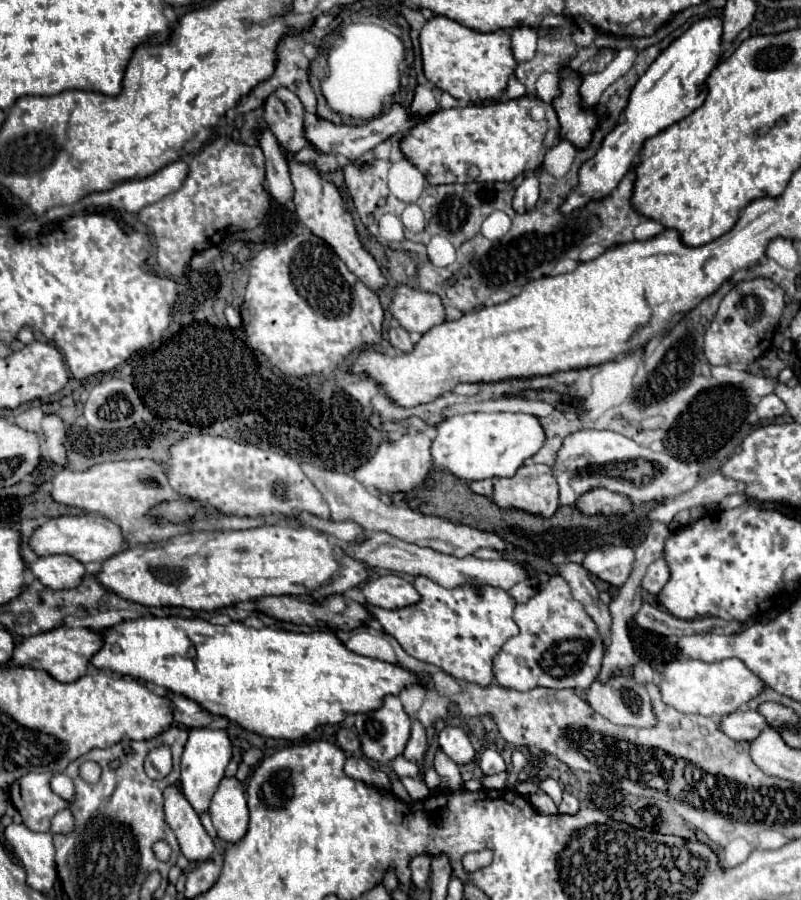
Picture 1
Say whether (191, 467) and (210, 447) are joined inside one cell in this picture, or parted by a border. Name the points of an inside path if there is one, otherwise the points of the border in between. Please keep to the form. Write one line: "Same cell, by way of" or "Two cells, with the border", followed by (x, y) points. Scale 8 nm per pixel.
Same cell, by way of (194, 459)

